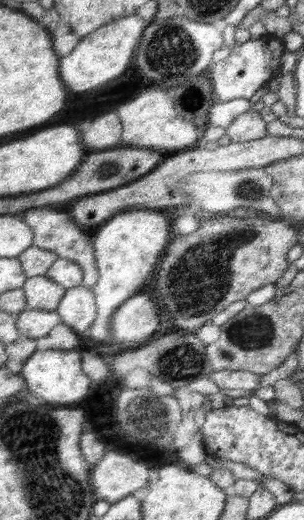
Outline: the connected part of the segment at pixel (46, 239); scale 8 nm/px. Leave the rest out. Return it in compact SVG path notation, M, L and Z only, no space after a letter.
M29 210L21 216L25 224L33 231L33 246L39 246L45 250L51 250L60 257L76 262L83 271L81 286L90 289L99 281L97 258L94 242L79 228L79 224L71 222L69 211L57 212L57 210Z

